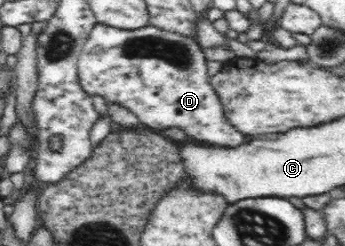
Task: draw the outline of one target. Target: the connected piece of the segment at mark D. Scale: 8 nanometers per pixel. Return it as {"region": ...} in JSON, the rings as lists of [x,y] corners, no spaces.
{"region":[[[95,24],[78,57],[79,83],[87,94],[99,95],[107,103],[117,103],[132,111],[140,125],[162,133],[169,127],[179,127],[188,139],[203,144],[238,146],[245,136],[236,131],[221,112],[220,101],[208,83],[207,60],[197,39],[165,31],[152,25],[127,32],[108,25]]]}

